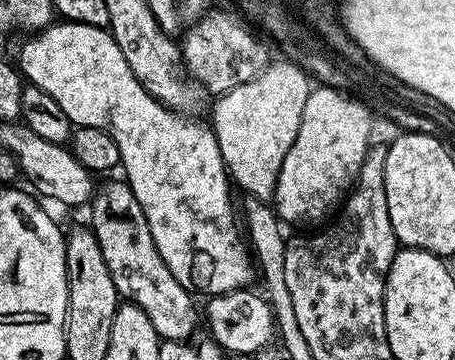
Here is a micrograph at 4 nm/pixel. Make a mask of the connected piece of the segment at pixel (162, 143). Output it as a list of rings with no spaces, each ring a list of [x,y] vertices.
[[[55,22],[26,38],[18,52],[16,64],[29,83],[56,98],[56,106],[68,114],[71,125],[99,128],[116,138],[122,159],[120,168],[126,171],[124,179],[132,194],[136,194],[136,202],[140,202],[144,218],[148,218],[148,230],[152,230],[152,242],[156,242],[156,250],[160,258],[164,258],[164,266],[172,270],[180,286],[192,294],[203,292],[203,297],[209,298],[249,285],[249,280],[256,276],[256,264],[244,239],[235,205],[234,208],[230,205],[232,181],[220,154],[216,134],[209,123],[201,124],[198,121],[201,119],[166,108],[152,94],[148,94],[136,74],[132,74],[128,62],[124,62],[120,46],[116,46],[114,37],[106,28]]]

